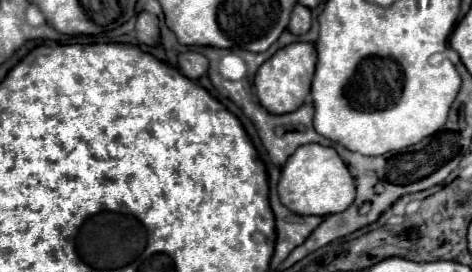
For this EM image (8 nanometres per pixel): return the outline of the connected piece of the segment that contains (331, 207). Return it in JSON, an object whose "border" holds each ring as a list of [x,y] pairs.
{"border":[[[305,144],[299,146],[285,162],[281,170],[281,180],[279,180],[279,198],[281,204],[287,206],[295,214],[315,214],[315,216],[327,216],[335,212],[347,210],[353,200],[355,200],[355,180],[337,154],[335,148],[331,146],[321,146],[321,144]]]}

